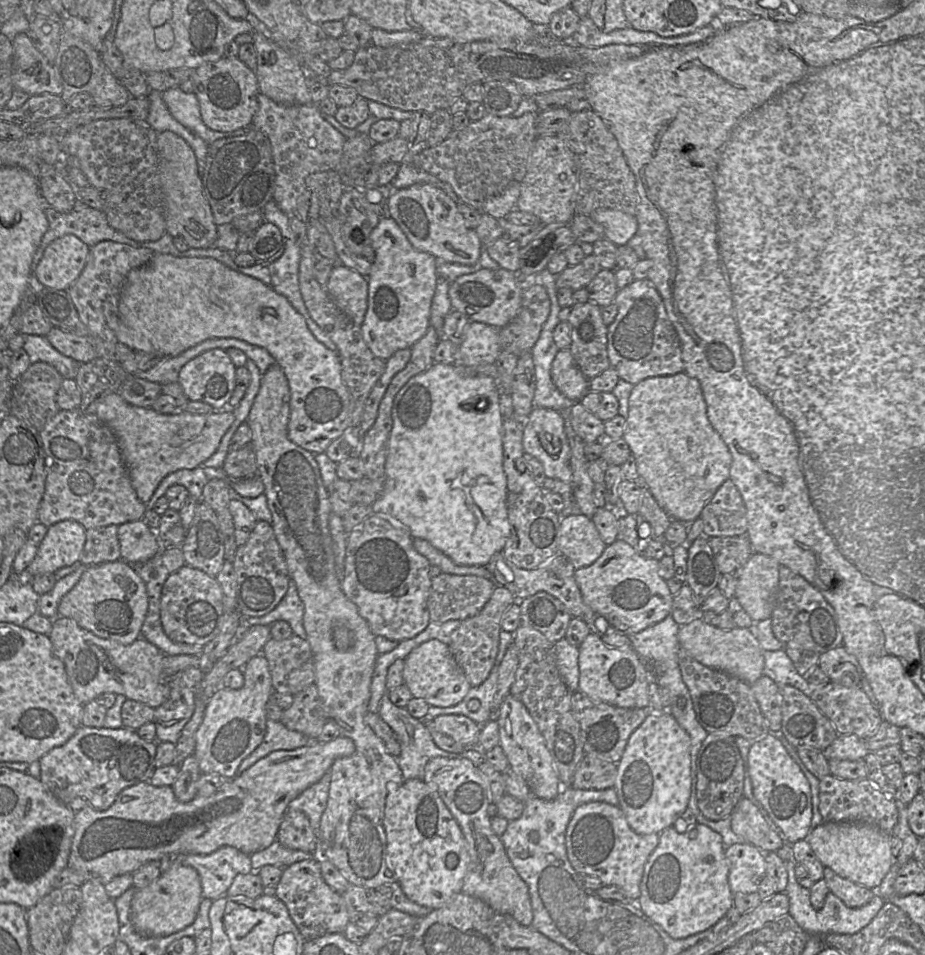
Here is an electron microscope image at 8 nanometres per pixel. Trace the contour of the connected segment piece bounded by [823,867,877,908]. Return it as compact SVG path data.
M824 867L823 874L829 890L850 908L863 907L877 894L877 889L869 889L842 878L828 867Z

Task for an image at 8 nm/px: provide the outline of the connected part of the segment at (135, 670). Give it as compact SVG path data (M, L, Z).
M67 617L54 618L48 636L55 656L65 666L75 696L83 705L104 693L122 694L127 699L139 701L153 709L169 698L171 688L162 680L165 654L144 638L139 637L133 643L123 645L100 638Z

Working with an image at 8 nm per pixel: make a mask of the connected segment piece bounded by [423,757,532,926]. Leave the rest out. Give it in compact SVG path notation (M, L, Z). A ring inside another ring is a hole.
M434 757L424 769L424 782L433 786L459 824L470 856L461 892L479 898L493 910L511 915L523 926L532 923L532 908L527 884L511 864L500 837L491 827L487 813L490 788L478 766L467 758Z

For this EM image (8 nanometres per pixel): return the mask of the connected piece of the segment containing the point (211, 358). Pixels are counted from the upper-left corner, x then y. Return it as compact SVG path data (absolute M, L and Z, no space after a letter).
M210 349L187 362L179 372L177 382L190 401L202 401L214 411L227 407L236 383L236 366L226 350Z

